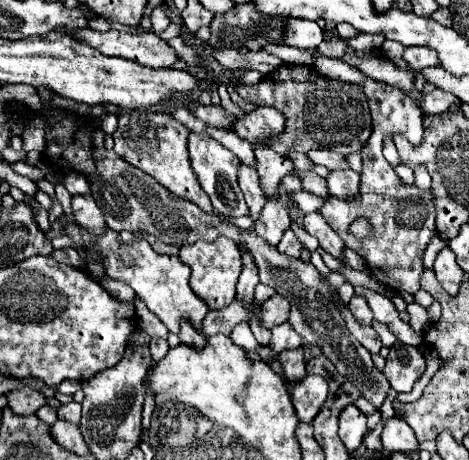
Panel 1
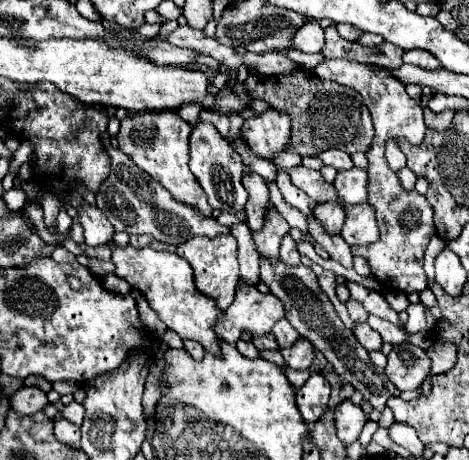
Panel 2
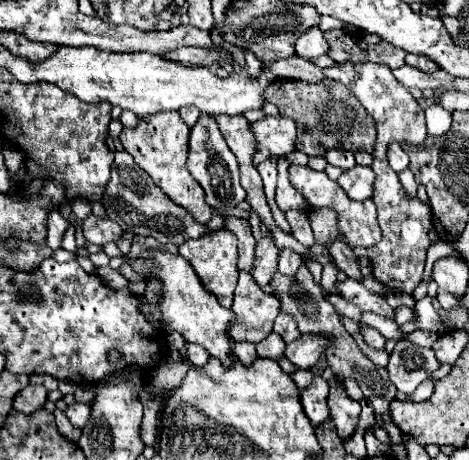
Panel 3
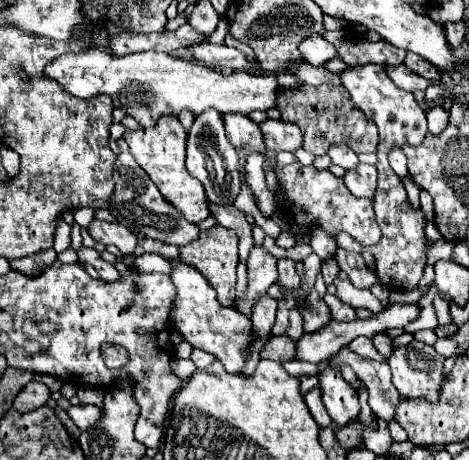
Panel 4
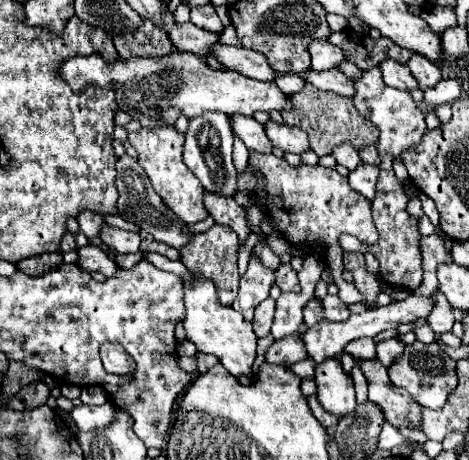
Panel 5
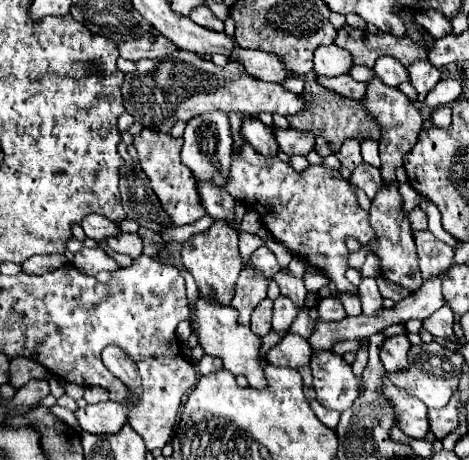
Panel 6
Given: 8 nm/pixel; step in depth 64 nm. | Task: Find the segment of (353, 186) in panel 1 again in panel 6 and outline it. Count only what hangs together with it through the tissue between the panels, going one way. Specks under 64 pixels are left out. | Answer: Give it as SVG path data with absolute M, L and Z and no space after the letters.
M360 164L360 166L352 172L350 182L352 182L356 188L364 190L364 194L366 194L370 200L374 198L376 190L384 184L384 182L382 182L382 176L380 176L380 170L374 168L374 166L370 166L370 164Z

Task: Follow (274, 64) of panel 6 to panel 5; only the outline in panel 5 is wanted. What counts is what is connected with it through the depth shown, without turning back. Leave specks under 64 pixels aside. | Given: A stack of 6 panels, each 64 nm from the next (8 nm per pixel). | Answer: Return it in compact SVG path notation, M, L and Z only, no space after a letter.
M218 42L210 48L210 56L224 68L232 68L234 72L240 72L244 76L250 76L256 80L274 80L276 78L274 70L268 66L266 58L260 52L254 52L248 48L224 46Z

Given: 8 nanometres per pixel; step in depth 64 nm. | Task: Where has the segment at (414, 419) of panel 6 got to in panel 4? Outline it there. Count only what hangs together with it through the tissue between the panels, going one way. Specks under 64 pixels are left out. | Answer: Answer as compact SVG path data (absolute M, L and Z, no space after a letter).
M344 346L336 356L330 358L330 366L338 370L344 366L350 366L368 390L368 404L372 412L386 422L394 418L394 408L400 402L400 394L390 382L388 364L362 358L356 352L352 352L348 346Z

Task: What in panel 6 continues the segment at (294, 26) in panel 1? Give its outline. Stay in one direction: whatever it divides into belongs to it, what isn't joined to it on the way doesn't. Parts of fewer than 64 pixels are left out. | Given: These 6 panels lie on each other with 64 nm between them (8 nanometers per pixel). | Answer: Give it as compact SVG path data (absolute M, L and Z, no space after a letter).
M336 44L320 46L314 52L314 72L316 74L340 76L340 74L348 74L350 66L352 66L352 56L344 48L338 48Z

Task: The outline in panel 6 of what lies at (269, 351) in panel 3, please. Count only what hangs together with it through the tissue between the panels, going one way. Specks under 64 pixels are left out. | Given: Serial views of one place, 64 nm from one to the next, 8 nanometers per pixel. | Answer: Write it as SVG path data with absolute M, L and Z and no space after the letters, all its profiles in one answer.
M286 334L280 338L280 342L266 354L268 362L274 366L288 366L288 368L300 368L306 366L312 358L310 344L296 334Z

